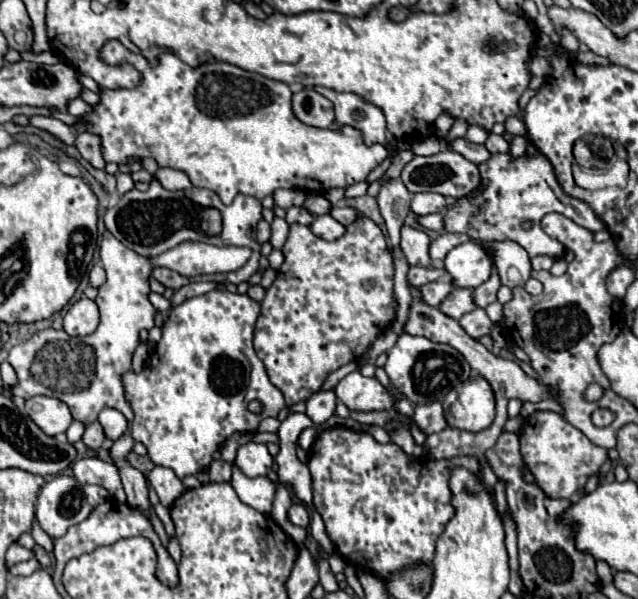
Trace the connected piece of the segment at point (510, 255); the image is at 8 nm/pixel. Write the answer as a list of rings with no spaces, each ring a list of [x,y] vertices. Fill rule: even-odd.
[[[494,240],[494,242],[488,242],[488,252],[492,256],[492,266],[500,274],[502,284],[506,284],[510,288],[526,284],[526,280],[532,274],[532,264],[530,264],[528,252],[524,252],[524,248],[520,248],[520,244],[512,242],[512,240],[500,240],[500,242]],[[510,266],[516,266],[520,270],[520,274],[522,274],[522,280],[518,284],[510,282],[508,276],[506,276]]]

